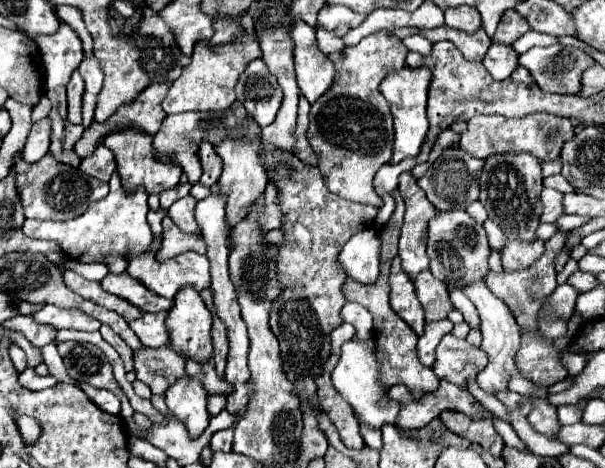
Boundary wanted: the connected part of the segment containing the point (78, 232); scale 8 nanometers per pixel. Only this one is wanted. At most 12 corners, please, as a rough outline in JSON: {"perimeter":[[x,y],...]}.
{"perimeter":[[110,193],[82,217],[26,219],[24,235],[124,273],[152,245],[148,195]]}

